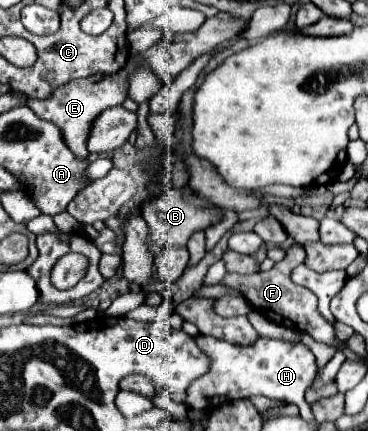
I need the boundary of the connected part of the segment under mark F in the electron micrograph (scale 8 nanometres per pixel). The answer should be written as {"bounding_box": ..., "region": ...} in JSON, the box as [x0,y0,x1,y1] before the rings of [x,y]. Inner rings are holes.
{"bounding_box":[221,244,343,348],"region":[[[295,244],[287,250],[287,256],[281,262],[277,262],[269,272],[255,272],[255,274],[247,274],[247,276],[227,272],[225,278],[221,280],[221,284],[225,284],[231,290],[243,294],[247,298],[247,302],[255,310],[259,310],[263,316],[267,316],[269,320],[283,324],[287,328],[299,330],[299,332],[309,332],[317,342],[323,342],[323,344],[329,344],[329,346],[335,346],[335,348],[343,348],[343,344],[335,340],[333,326],[319,314],[317,296],[313,296],[311,290],[291,282],[291,268],[301,264],[301,260],[305,260],[305,250],[303,250],[303,246]]]}

